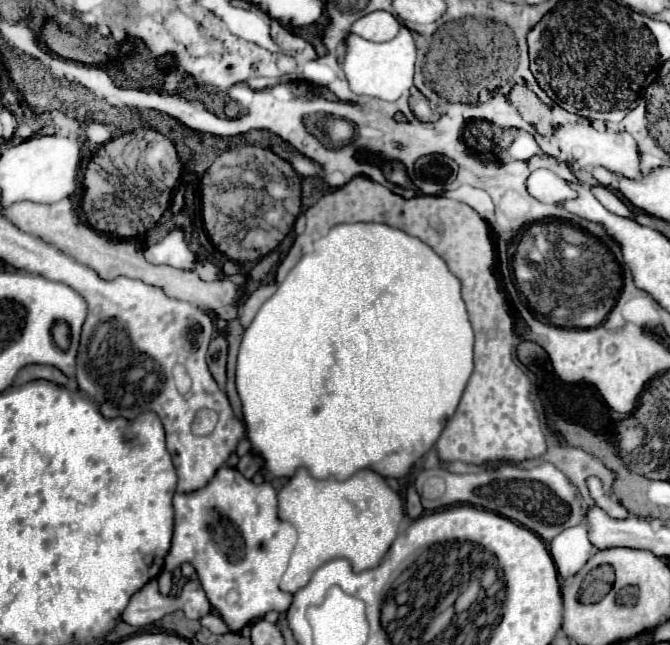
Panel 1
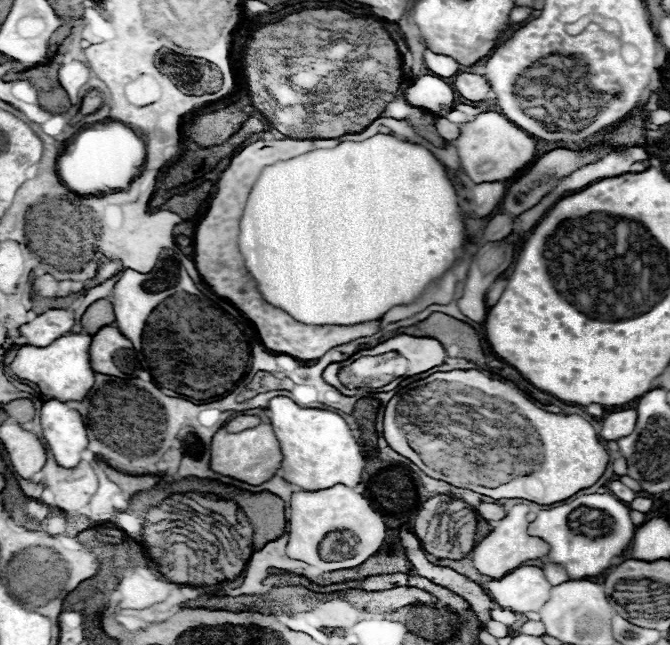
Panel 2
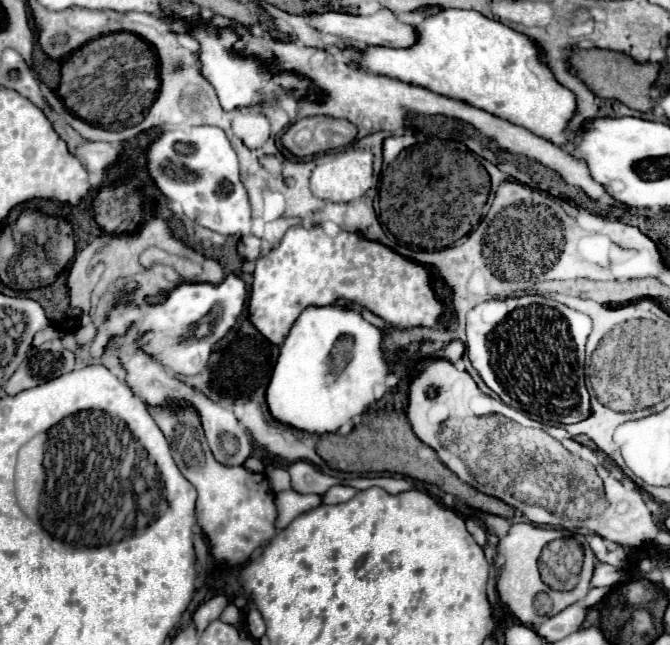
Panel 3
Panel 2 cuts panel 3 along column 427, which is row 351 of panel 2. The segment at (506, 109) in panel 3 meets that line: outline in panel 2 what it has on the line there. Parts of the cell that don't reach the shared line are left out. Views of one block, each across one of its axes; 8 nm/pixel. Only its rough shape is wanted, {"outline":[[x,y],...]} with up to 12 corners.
{"outline":[[88,334],[20,346],[10,368],[40,394],[78,402],[94,386]]}

